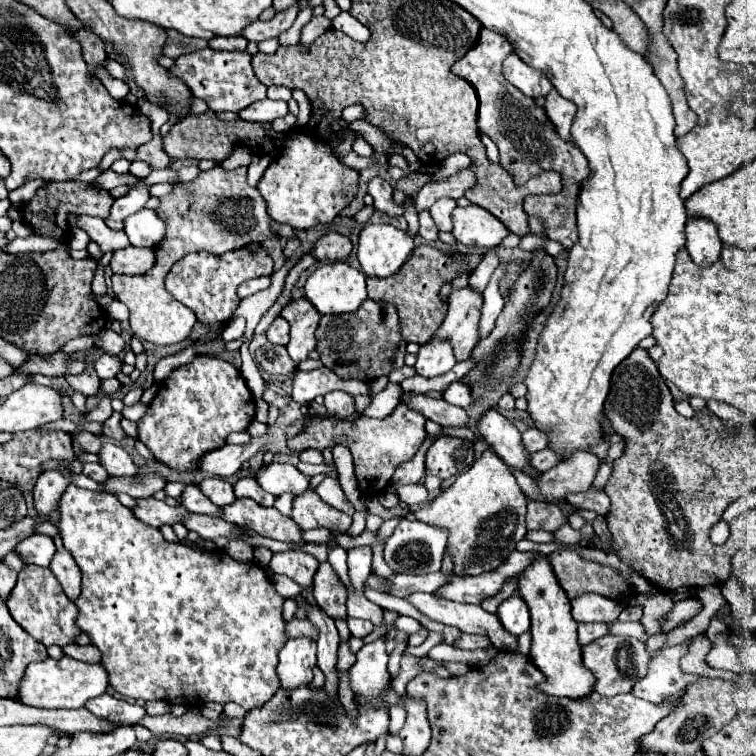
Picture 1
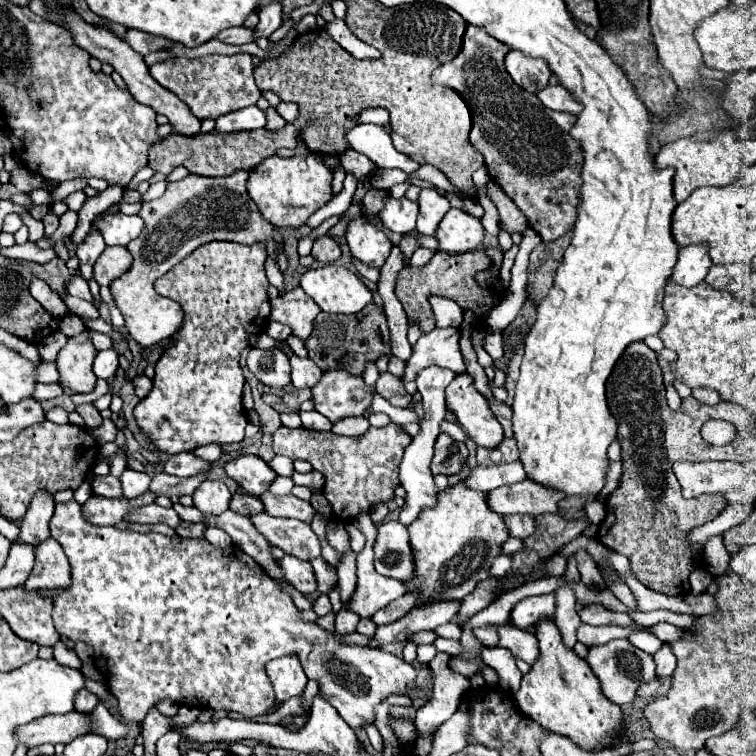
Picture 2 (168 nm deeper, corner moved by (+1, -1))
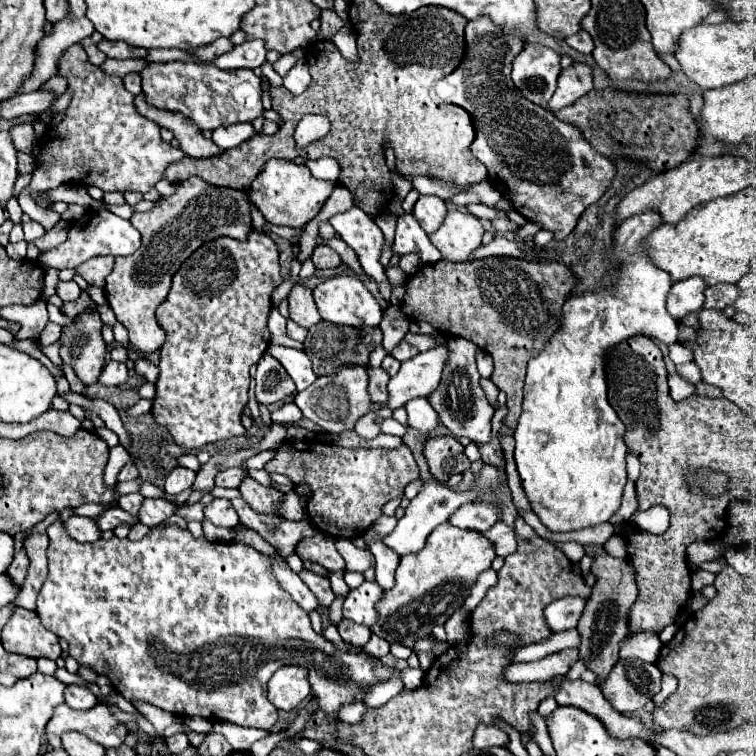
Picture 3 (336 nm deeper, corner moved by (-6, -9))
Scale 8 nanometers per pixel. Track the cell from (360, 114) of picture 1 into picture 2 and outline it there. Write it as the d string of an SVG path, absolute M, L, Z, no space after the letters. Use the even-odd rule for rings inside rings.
M362 109L356 117L356 123L386 125L388 123L388 111L384 111L384 109Z

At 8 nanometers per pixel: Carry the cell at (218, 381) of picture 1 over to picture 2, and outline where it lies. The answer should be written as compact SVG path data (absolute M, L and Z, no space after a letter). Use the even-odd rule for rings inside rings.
M216 241L198 247L178 265L174 265L166 275L156 279L156 293L178 301L184 309L184 323L174 345L170 345L156 363L156 377L152 379L154 387L148 397L144 397L134 409L140 431L158 451L174 455L182 451L192 451L208 443L240 443L244 439L248 415L242 405L244 375L238 359L240 351L248 347L248 335L262 333L268 327L270 301L266 289L270 283L266 279L264 267L266 257L268 253L264 251L264 247L260 247L260 243L242 245Z

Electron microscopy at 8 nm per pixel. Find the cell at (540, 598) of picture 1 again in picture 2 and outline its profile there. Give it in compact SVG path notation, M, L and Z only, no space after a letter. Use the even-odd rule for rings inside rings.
M540 619L534 625L534 635L540 643L540 655L530 667L530 673L522 677L522 685L514 695L520 711L546 729L568 737L582 749L598 751L606 747L608 737L624 729L622 709L600 691L600 681L592 675L588 663L580 659L574 649L564 645L560 629L552 619Z

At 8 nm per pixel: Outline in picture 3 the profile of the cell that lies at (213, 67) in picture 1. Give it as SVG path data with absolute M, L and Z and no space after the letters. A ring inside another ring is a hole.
M169 61L149 63L139 71L141 87L151 107L181 113L191 119L199 129L217 129L223 125L253 121L263 113L261 105L261 79L251 69L223 71L215 65L191 63L191 61Z

